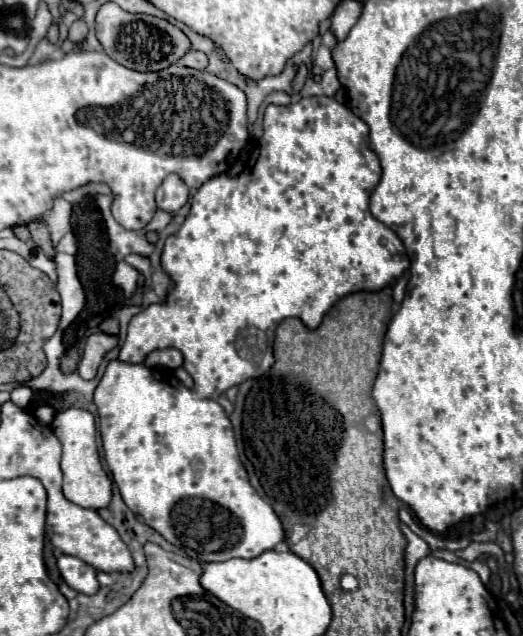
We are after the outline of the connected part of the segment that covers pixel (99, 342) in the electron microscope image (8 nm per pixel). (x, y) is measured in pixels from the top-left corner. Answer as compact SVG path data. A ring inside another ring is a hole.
M92 333L92 335L88 337L88 341L86 341L84 355L82 355L82 361L80 361L80 365L78 365L78 373L80 373L84 379L94 379L102 357L104 357L110 349L114 349L116 345L118 345L118 335Z

